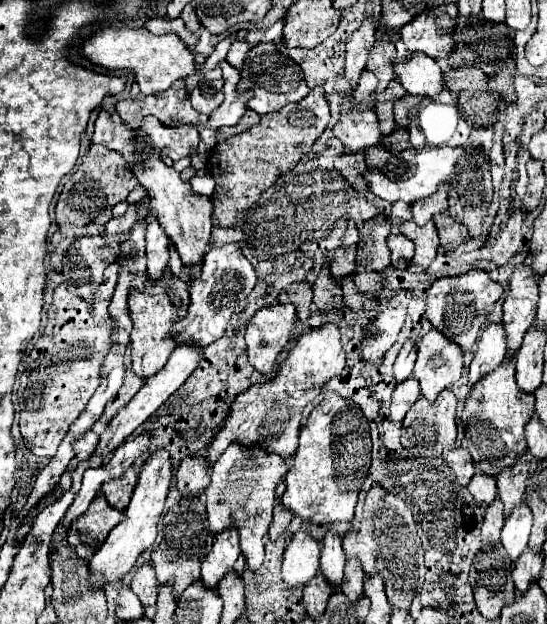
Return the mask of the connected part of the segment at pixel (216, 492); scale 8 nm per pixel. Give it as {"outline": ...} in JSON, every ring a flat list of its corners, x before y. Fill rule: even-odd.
{"outline":[[230,445,212,467,212,481,204,491,210,533,218,535,226,527,236,527,240,533,240,549,250,571,258,569,264,561,264,541,276,499,274,489,286,471,288,467,280,455,254,447,242,449,242,445]]}

